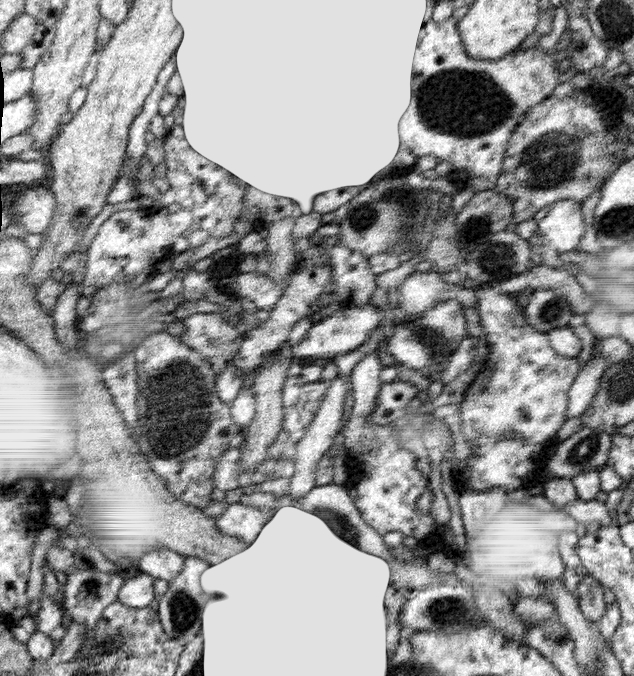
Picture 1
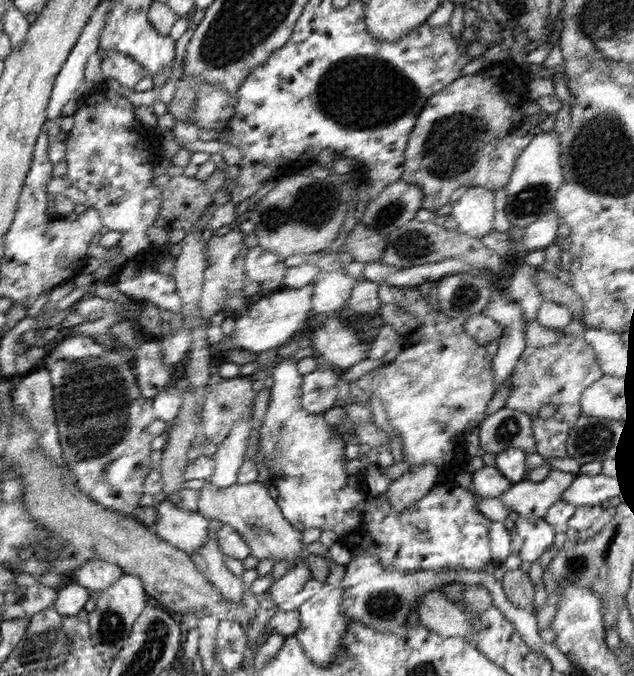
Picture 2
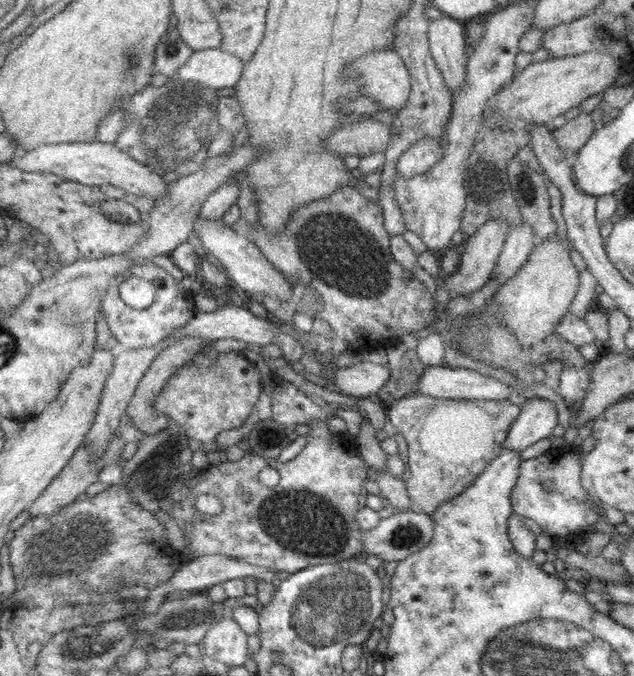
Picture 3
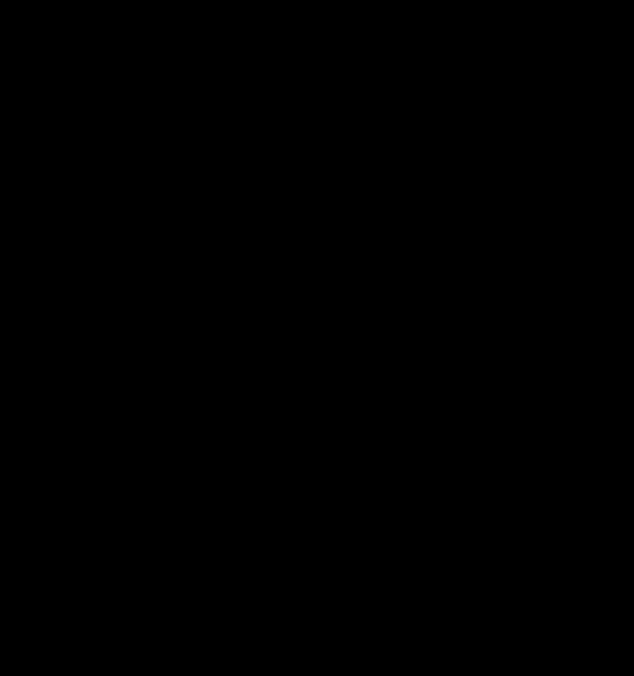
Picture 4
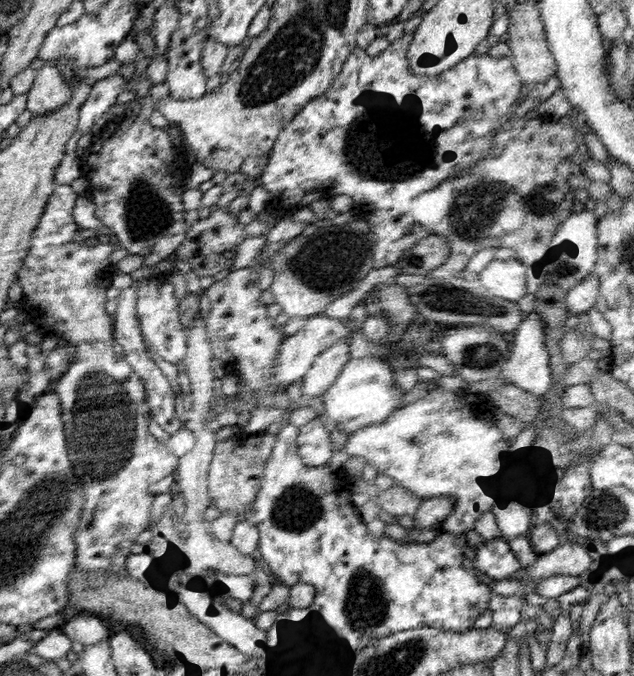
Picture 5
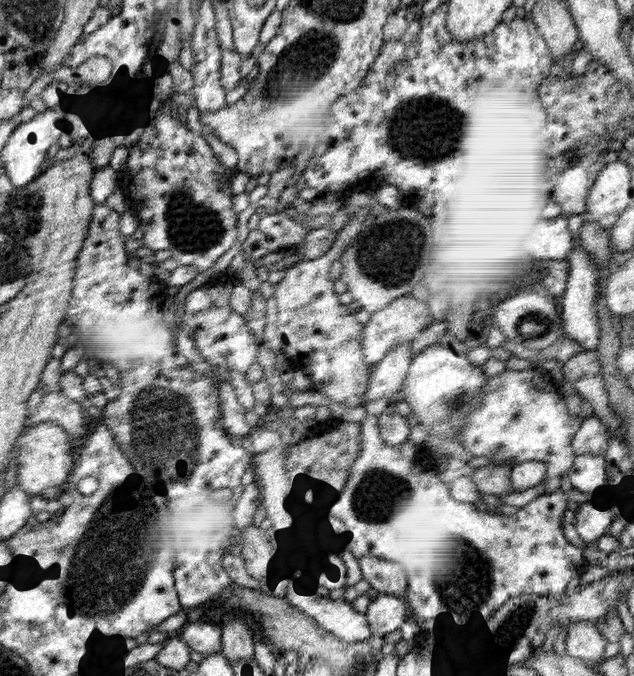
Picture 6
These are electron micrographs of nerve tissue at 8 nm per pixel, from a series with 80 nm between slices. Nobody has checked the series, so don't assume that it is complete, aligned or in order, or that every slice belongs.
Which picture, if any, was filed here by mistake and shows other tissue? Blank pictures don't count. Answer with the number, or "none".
3

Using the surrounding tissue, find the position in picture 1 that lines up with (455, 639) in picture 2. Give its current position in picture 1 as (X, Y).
(525, 652)

